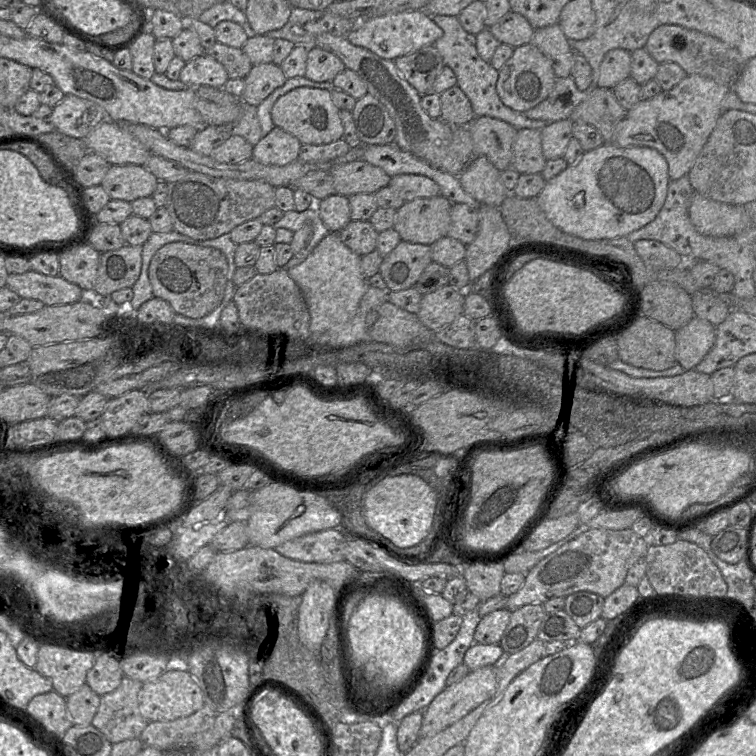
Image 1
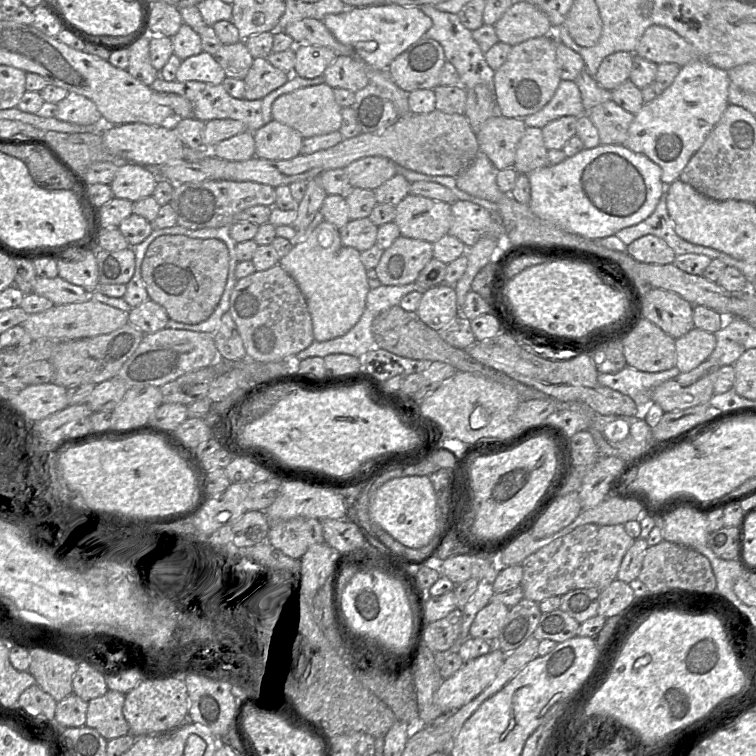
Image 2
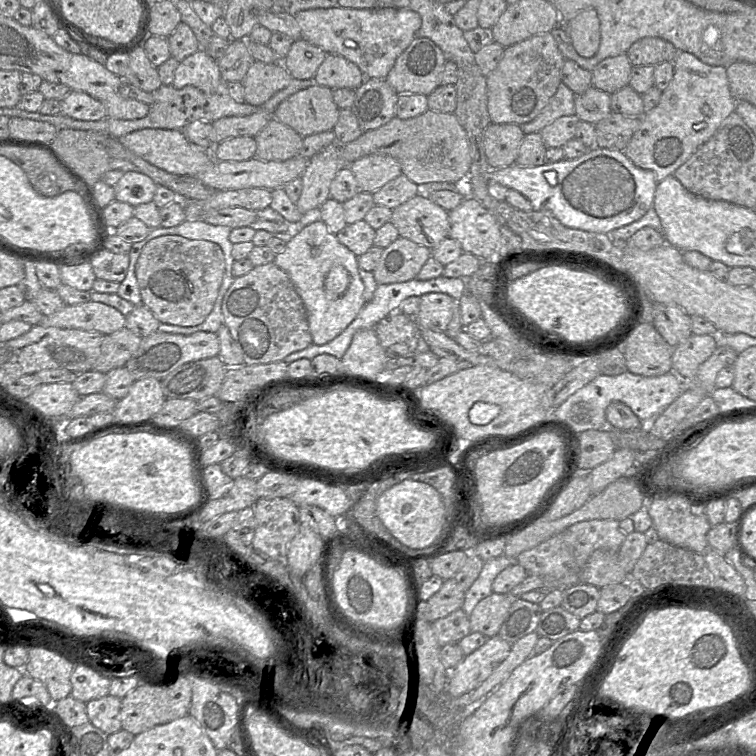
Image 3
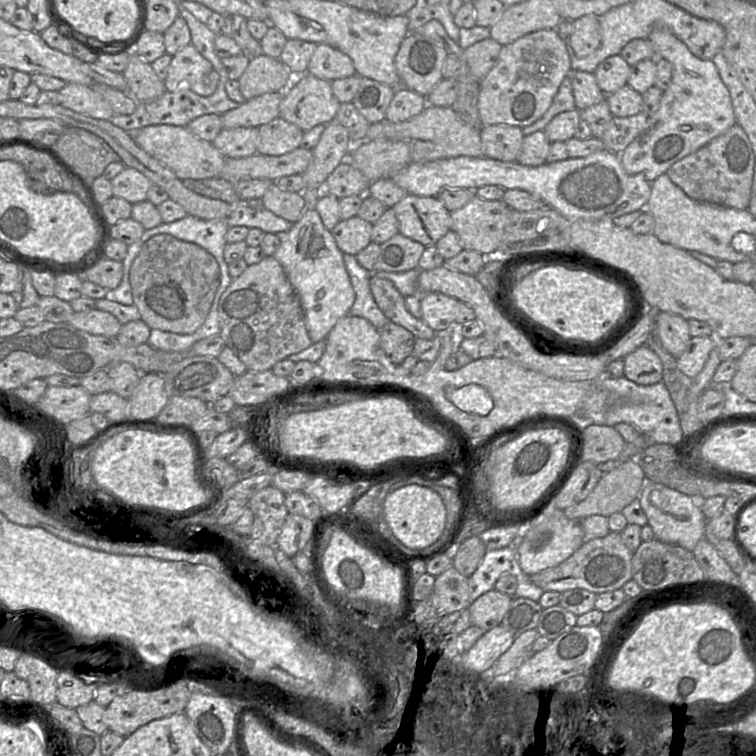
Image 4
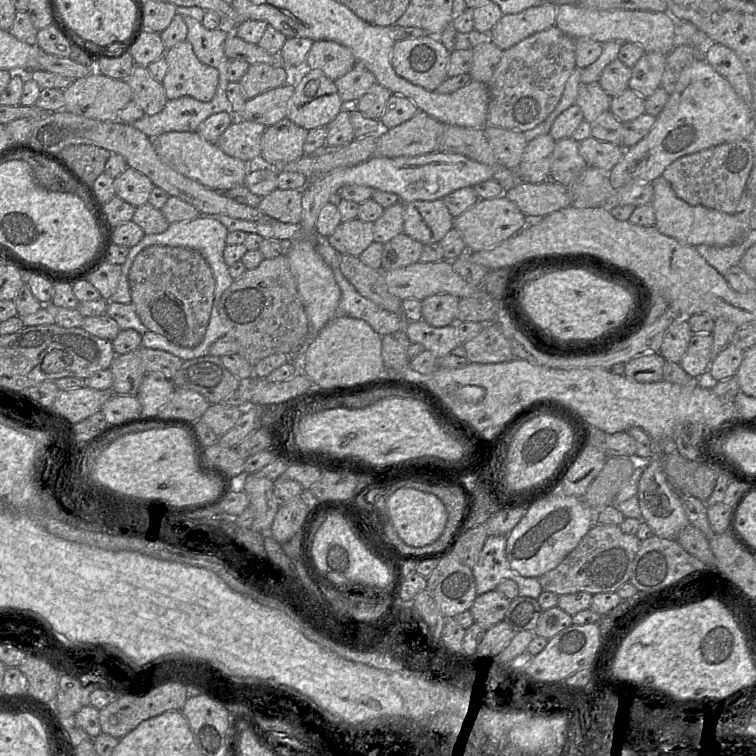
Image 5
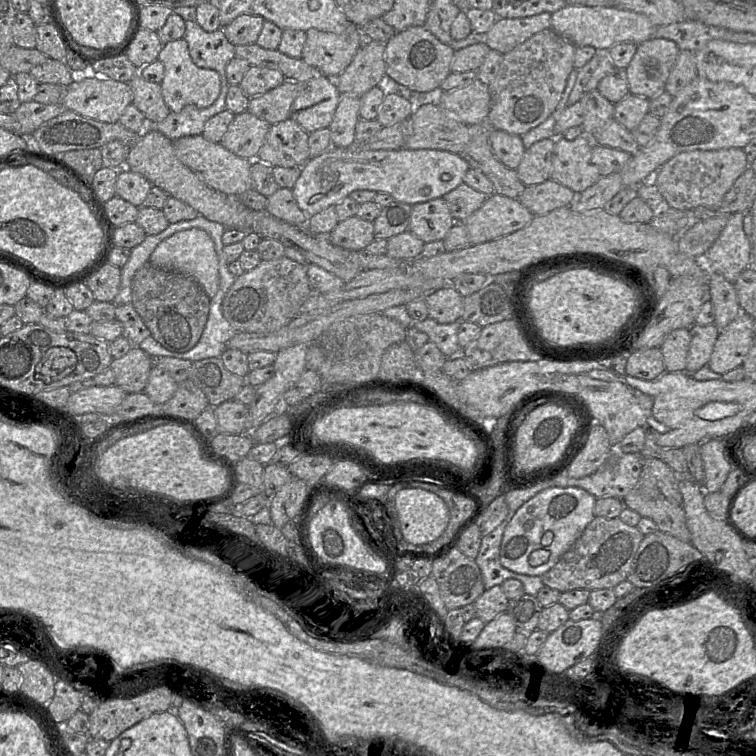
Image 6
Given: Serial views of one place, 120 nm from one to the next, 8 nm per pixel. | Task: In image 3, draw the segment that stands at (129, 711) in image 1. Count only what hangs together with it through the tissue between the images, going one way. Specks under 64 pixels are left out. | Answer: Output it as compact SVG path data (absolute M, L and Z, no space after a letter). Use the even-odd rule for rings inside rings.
M109 694L86 703L89 722L107 735L122 729L120 709L121 699Z

